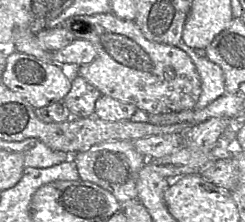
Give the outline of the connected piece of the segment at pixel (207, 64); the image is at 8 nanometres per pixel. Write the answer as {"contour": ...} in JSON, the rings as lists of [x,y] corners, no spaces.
{"contour":[[[180,41],[176,47],[190,57],[199,74],[201,93],[196,105],[191,109],[199,111],[226,93],[222,69],[208,58],[197,55],[196,51],[183,41]]]}

